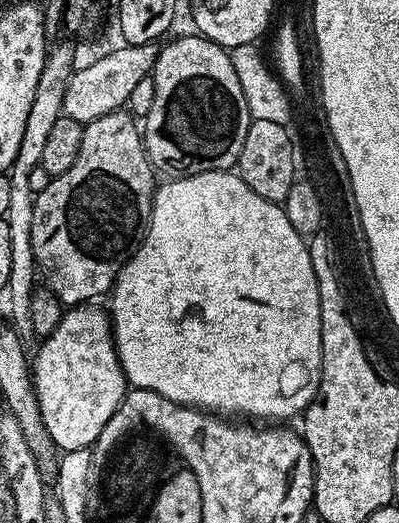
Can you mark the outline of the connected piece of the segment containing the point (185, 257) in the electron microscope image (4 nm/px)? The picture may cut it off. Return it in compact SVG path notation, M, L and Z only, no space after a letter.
M233 170L182 174L168 180L170 182L162 186L160 183L156 187L145 238L117 273L111 291L113 340L117 343L117 355L121 360L126 383L138 390L150 390L172 402L195 406L218 416L250 414L253 418L269 418L265 420L281 424L286 421L284 418L304 415L321 383L321 305L315 268L311 264L306 239L295 232L295 228L291 228L291 220L287 220L284 209L278 203L263 200L259 192L251 192L240 174Z

